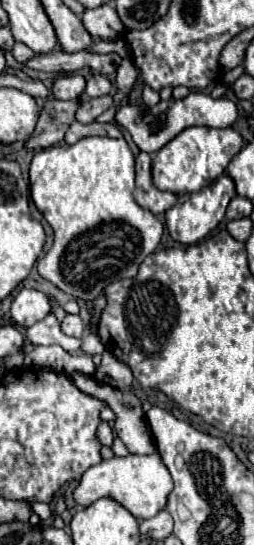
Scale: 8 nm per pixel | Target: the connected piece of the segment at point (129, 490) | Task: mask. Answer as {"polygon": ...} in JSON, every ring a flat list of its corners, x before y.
{"polygon":[[157,453,153,455,127,455,127,457,113,457,101,461,99,465,89,467,77,487,73,489,73,501,81,507,91,505,101,497,111,497,121,503,135,519,151,519,167,505,167,495,171,493,171,475]]}

